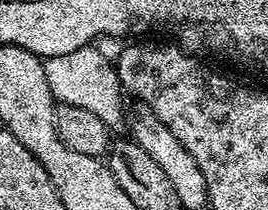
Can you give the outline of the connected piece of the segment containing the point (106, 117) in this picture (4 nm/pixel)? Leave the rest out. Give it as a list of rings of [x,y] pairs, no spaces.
[[[88,45],[81,49],[73,49],[73,53],[61,53],[60,55],[43,59],[43,64],[45,65],[45,81],[49,81],[49,89],[53,93],[56,104],[65,103],[93,113],[98,120],[105,123],[111,133],[119,133],[117,131],[121,130],[122,127],[124,130],[123,99],[125,100],[125,92],[119,86],[119,73],[114,62],[101,57],[93,45]]]

